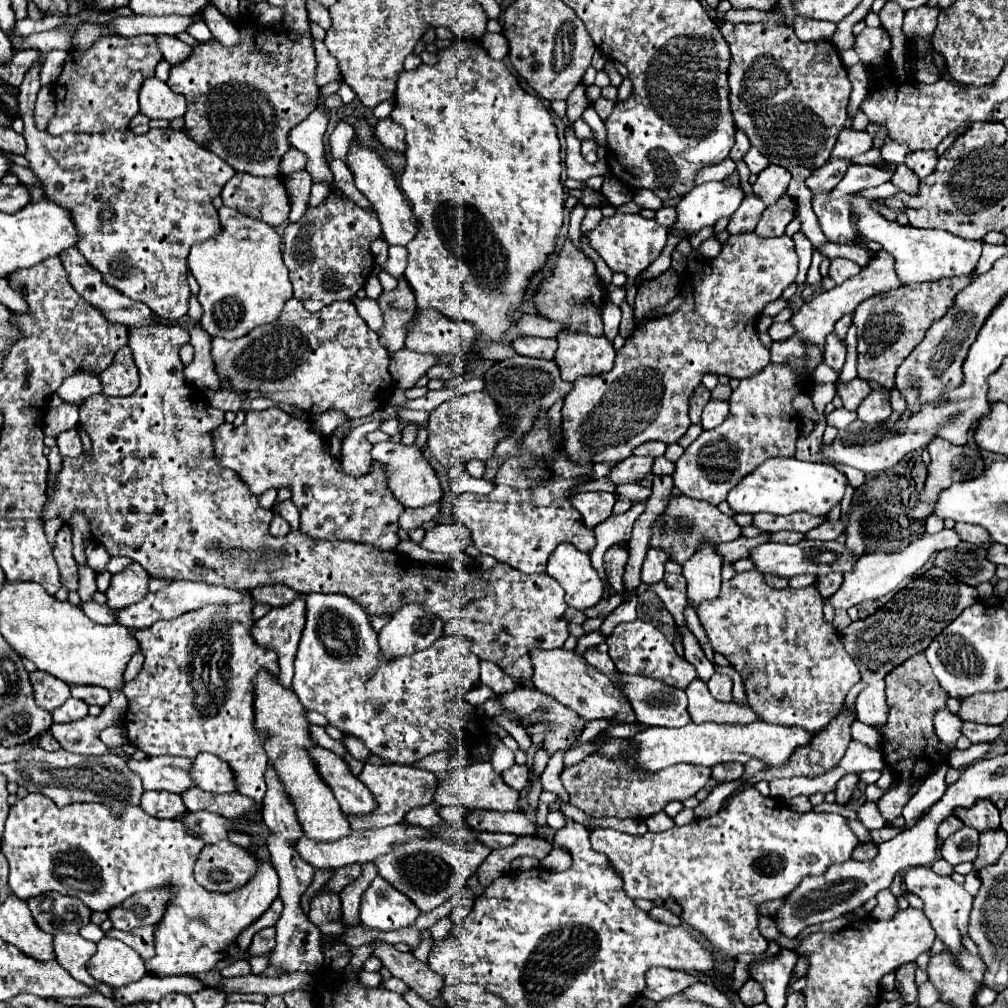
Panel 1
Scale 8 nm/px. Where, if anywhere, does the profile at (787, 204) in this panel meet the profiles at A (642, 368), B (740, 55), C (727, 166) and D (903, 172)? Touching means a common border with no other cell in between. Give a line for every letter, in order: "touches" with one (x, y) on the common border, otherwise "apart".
A: touches (767, 238)
B: touches (793, 202)
C: apart
D: apart

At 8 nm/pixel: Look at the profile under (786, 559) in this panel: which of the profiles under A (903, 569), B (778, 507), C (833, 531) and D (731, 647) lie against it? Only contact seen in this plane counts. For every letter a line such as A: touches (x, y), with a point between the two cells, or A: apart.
A: touches (852, 567)
B: apart
C: touches (819, 539)
D: touches (758, 572)

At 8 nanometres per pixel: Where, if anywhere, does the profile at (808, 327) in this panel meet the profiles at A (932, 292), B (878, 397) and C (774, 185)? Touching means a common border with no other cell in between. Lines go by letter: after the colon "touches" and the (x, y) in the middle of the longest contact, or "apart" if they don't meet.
A: touches (873, 296)
B: apart
C: apart

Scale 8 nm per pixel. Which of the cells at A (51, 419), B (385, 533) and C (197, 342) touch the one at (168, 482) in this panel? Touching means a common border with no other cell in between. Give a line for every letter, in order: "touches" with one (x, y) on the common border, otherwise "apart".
A: touches (78, 416)
B: touches (228, 468)
C: touches (189, 382)

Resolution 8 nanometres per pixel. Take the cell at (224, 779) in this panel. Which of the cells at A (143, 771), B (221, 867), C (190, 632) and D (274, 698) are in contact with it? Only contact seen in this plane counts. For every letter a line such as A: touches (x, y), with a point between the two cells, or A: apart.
A: touches (189, 773)
B: apart
C: touches (223, 760)
D: apart

